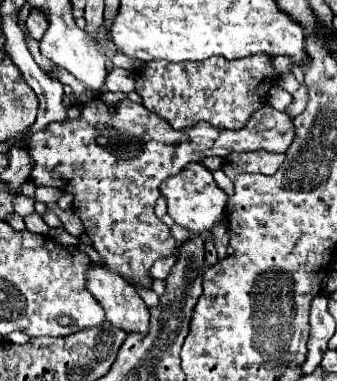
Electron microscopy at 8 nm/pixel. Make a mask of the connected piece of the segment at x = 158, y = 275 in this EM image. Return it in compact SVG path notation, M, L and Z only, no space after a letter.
M180 247L174 251L174 255L170 255L170 257L166 257L166 259L158 259L158 263L154 263L154 265L152 265L150 275L152 275L154 279L166 279L166 277L170 275L170 269L172 269L172 267L174 267L174 263L176 263L178 251L180 251Z

